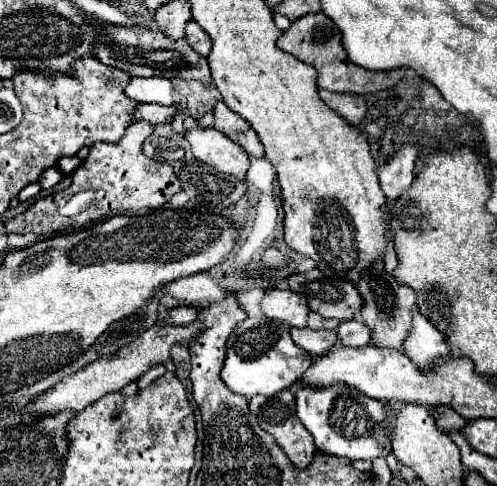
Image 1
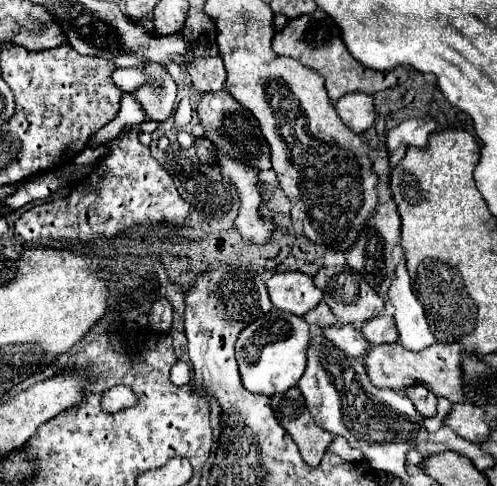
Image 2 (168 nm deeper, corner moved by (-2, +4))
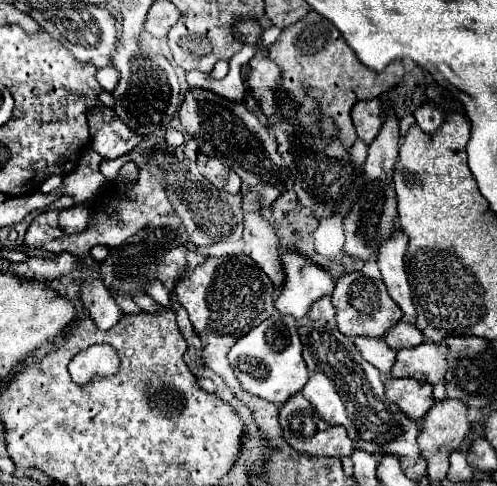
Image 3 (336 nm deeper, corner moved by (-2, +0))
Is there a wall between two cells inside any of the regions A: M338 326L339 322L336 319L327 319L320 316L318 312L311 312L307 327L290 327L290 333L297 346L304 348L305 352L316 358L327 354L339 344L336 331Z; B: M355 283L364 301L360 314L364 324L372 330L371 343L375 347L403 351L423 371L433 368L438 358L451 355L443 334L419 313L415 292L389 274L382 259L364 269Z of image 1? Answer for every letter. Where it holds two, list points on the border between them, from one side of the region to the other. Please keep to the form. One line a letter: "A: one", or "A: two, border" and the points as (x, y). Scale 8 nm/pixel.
A: two, border (307, 327), (321, 329), (335, 330)
B: two, border (417, 309), (415, 308), (410, 313), (410, 327), (402, 341), (402, 350)

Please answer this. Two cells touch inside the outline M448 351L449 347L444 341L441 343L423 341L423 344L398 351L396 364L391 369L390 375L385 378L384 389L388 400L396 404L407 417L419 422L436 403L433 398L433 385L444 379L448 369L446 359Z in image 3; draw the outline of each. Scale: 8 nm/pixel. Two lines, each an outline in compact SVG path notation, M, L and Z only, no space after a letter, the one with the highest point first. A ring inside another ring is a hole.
M423 341L423 344L413 348L401 349L397 353L396 364L390 375L436 385L444 379L447 372L448 351L449 347L444 341L441 343Z
M388 375L384 381L384 389L392 404L396 404L407 417L418 422L436 403L431 383Z

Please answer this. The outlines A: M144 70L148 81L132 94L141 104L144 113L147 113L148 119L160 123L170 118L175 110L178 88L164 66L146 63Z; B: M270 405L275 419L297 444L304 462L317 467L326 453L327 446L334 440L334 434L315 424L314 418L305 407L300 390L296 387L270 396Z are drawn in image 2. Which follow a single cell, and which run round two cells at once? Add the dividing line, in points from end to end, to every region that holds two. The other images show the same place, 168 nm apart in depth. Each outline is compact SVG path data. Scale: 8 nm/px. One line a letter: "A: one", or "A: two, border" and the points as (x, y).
A: one
B: one

